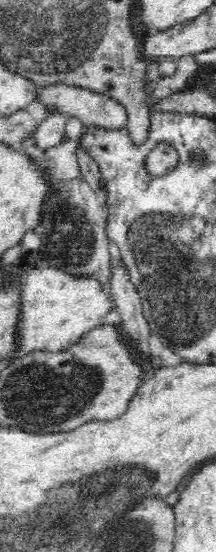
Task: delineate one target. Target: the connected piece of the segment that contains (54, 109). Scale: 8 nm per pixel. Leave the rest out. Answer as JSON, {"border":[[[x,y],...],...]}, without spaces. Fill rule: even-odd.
{"border":[[[64,82],[37,86],[34,89],[32,105],[41,114],[46,112],[65,115],[67,119],[71,117],[78,118],[84,128],[93,127],[113,131],[123,129],[126,127],[128,116],[121,104],[109,95],[95,92],[81,85],[65,84]]]}

